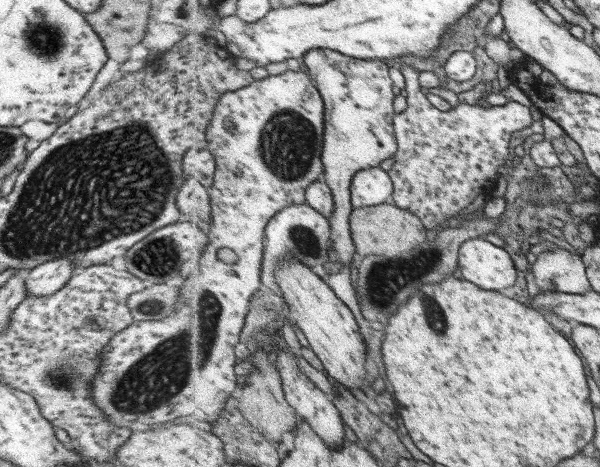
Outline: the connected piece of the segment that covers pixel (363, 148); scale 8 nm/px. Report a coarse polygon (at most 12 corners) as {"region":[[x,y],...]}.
{"region":[[312,49],[325,100],[324,178],[344,269],[357,252],[351,186],[398,150],[383,60]]}

